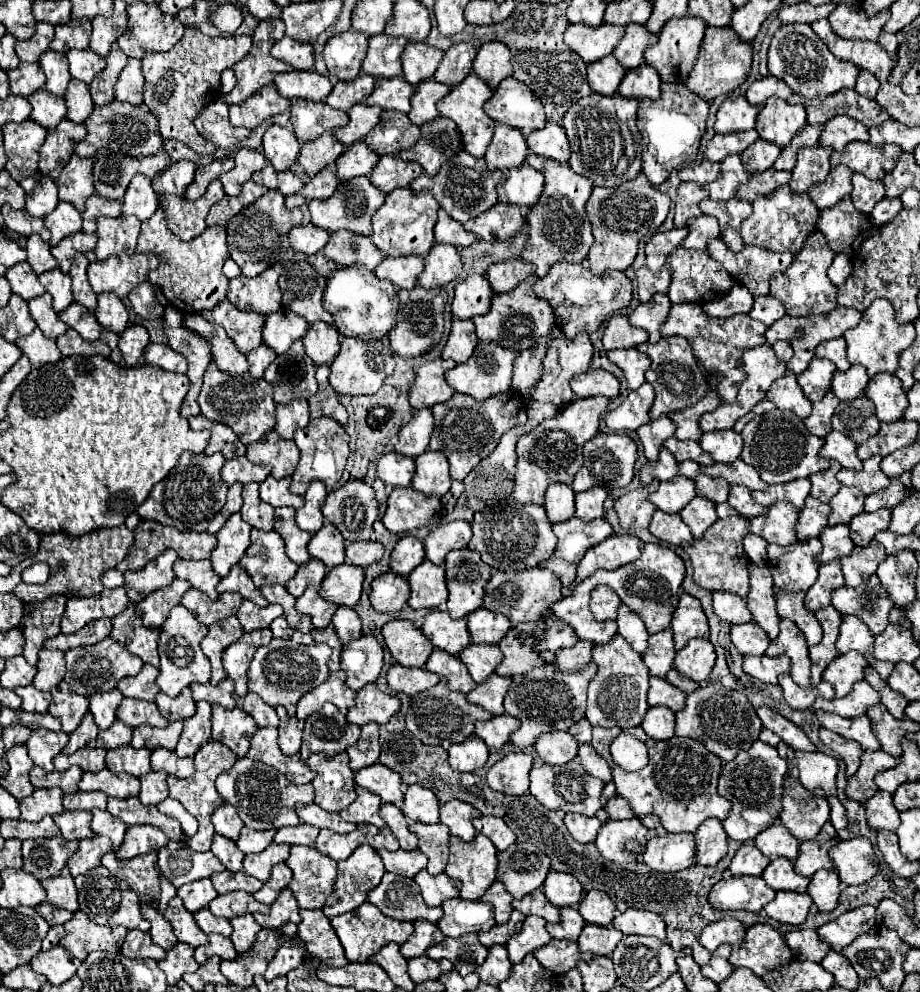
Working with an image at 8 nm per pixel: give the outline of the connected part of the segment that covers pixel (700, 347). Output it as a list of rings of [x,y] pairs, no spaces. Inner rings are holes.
[[[679,303],[679,305],[671,305],[669,315],[659,331],[663,337],[669,337],[669,335],[685,337],[691,343],[699,363],[707,369],[707,373],[713,371],[723,375],[721,383],[717,385],[717,391],[721,391],[721,401],[733,401],[737,395],[737,387],[741,385],[741,379],[745,377],[745,371],[739,371],[739,359],[747,349],[765,343],[767,325],[751,319],[745,313],[733,315],[729,319],[715,319],[705,315],[701,305],[697,303]]]

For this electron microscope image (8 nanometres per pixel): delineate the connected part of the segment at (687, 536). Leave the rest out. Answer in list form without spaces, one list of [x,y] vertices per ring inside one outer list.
[[[655,511],[651,523],[649,523],[649,531],[659,539],[665,541],[669,545],[681,545],[681,543],[691,543],[693,535],[689,531],[689,527],[683,523],[683,519],[677,513],[663,513],[663,511]]]

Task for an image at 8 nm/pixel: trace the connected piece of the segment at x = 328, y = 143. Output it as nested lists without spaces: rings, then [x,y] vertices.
[[[323,133],[313,141],[307,141],[301,147],[299,153],[299,163],[305,169],[305,173],[309,177],[317,175],[323,167],[333,165],[337,161],[337,157],[343,153],[343,145],[331,135],[331,133]]]

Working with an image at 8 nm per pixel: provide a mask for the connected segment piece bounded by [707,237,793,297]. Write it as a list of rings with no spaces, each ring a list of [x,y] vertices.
[[[721,237],[709,241],[709,255],[735,277],[737,283],[745,285],[753,297],[769,293],[769,277],[775,271],[783,271],[789,267],[793,255],[791,253],[773,253],[769,249],[761,249],[757,245],[743,245],[741,251],[731,251]]]

